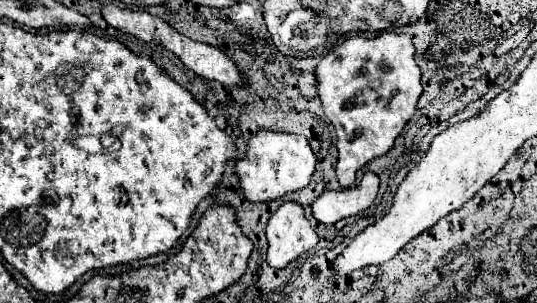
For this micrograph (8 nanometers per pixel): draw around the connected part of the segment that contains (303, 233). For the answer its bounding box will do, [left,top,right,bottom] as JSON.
[267,202,319,270]

